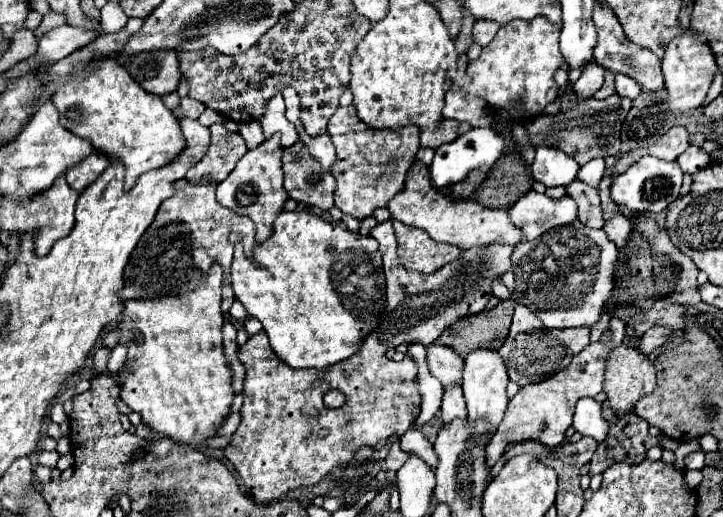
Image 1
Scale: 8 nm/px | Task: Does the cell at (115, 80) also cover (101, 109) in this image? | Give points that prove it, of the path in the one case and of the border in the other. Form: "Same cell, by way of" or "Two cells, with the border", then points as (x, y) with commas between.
Same cell, by way of (108, 91)

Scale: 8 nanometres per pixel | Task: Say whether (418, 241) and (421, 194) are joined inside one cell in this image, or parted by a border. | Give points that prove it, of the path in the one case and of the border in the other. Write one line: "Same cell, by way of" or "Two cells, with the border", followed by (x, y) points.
Two cells, with the border (392, 220), (398, 220), (403, 222), (403, 224), (421, 229), (427, 232), (435, 242), (454, 244), (460, 250)

